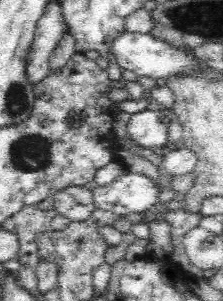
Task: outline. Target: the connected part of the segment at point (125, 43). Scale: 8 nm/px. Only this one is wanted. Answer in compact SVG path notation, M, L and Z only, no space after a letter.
M124 30L119 33L110 43L112 59L121 70L132 71L137 77L150 77L150 79L164 78L168 74L179 72L180 70L189 70L191 63L185 59L181 53L168 46L162 40L156 39L153 35L143 34L142 32L129 32Z

